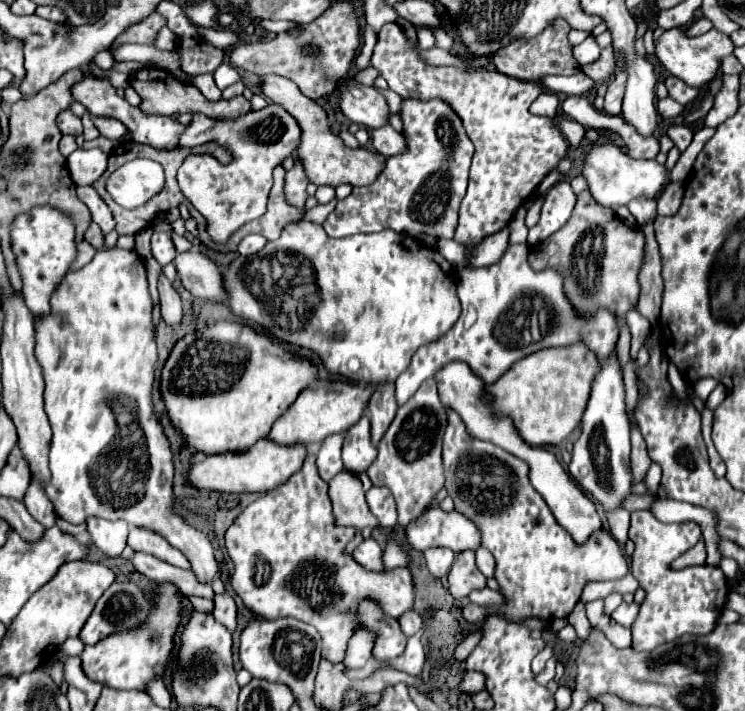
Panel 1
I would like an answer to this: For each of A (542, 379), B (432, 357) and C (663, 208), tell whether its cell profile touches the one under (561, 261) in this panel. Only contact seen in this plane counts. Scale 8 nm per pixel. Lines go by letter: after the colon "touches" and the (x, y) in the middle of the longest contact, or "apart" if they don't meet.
A: apart
B: touches (565, 289)
C: apart

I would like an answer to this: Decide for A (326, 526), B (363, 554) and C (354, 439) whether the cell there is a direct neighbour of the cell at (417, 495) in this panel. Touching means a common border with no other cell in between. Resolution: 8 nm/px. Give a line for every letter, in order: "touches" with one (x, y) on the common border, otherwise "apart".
A: apart
B: apart
C: touches (374, 458)

